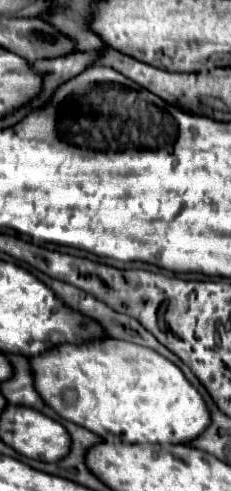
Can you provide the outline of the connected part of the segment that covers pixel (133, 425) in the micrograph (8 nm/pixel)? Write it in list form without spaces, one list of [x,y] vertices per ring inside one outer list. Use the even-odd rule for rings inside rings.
[[[108,338],[104,344],[88,344],[88,348],[60,348],[60,352],[52,352],[52,356],[32,360],[32,370],[36,372],[36,388],[40,388],[44,402],[62,418],[88,428],[102,440],[110,440],[110,434],[118,434],[130,444],[190,444],[212,424],[204,398],[186,380],[182,370],[158,352],[138,344]],[[64,390],[76,392],[74,404],[64,400]]]

